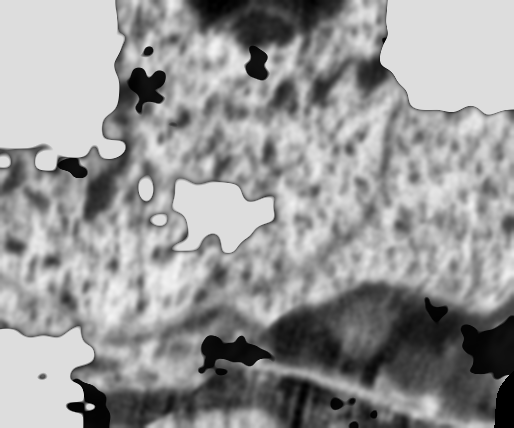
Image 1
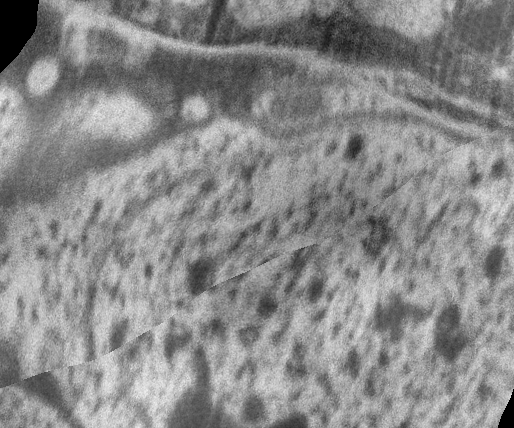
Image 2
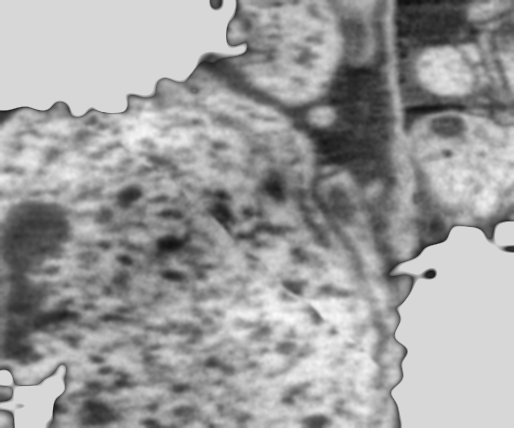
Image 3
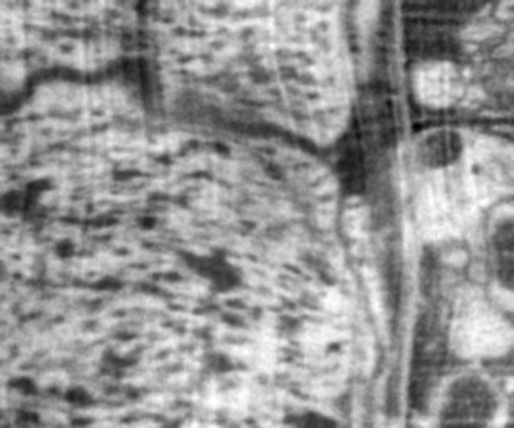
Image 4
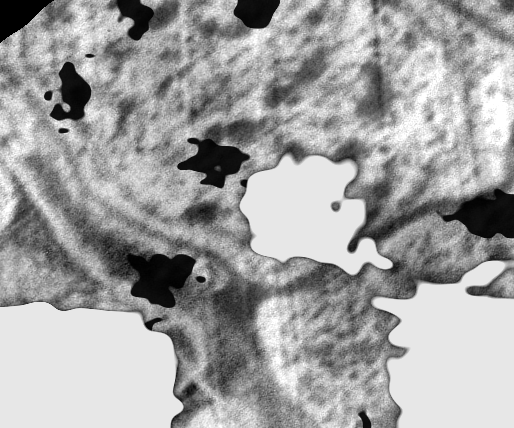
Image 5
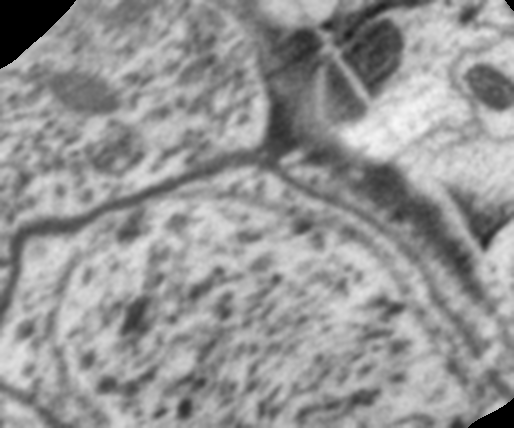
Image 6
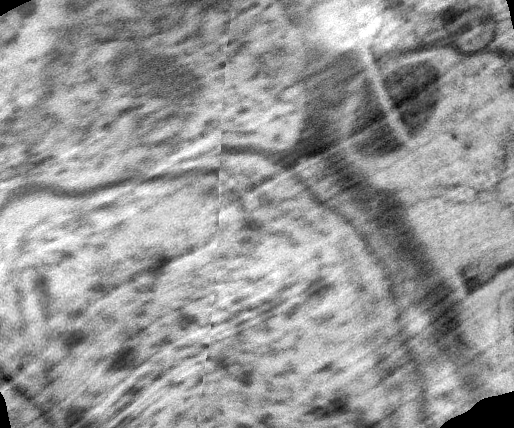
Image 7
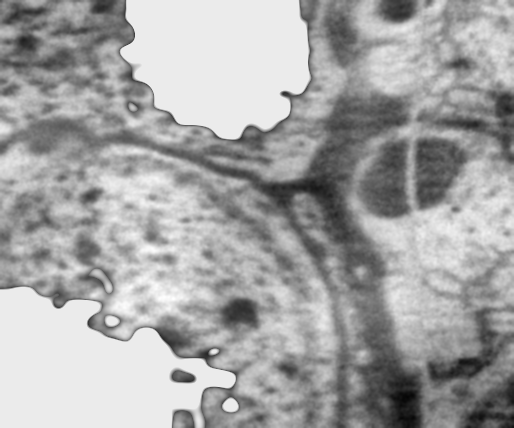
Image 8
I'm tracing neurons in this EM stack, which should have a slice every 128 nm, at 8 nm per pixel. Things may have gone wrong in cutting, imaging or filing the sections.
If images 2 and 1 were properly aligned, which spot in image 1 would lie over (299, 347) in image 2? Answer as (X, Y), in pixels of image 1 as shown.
(213, 89)

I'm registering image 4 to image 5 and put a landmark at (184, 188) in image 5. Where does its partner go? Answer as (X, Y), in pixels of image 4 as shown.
(298, 293)

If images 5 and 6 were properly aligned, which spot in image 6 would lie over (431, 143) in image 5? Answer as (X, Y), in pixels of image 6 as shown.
(84, 282)

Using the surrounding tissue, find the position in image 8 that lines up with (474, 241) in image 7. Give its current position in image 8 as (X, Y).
(451, 327)

